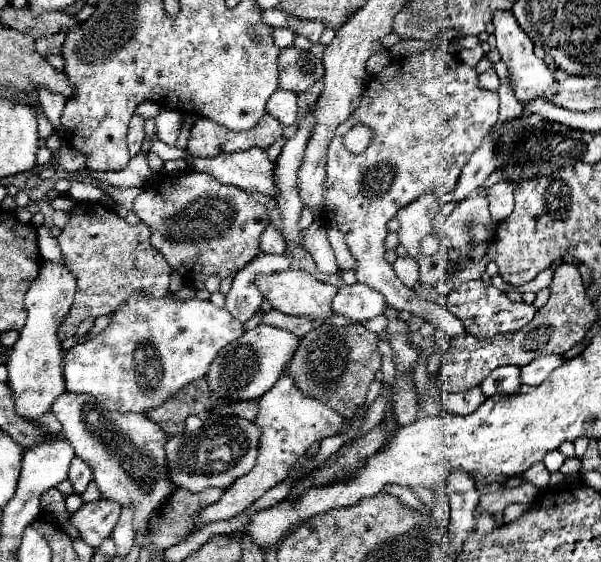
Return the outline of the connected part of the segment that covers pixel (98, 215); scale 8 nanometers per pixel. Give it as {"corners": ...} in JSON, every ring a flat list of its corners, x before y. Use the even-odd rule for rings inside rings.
{"corners":[[78,202,59,235,59,246,66,266,77,280,74,306,58,328,58,338,66,340,78,332,84,318,98,318,114,312,136,290,150,296,168,294,168,278,172,268,162,254,150,244,150,228,146,224,130,226,114,210,102,204]]}

